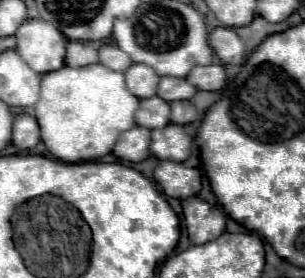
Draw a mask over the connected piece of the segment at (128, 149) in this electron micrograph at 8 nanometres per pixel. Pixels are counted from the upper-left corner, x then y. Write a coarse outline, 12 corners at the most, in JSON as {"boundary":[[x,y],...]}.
{"boundary":[[133,127],[121,133],[113,155],[137,163],[147,159],[151,131]]}

